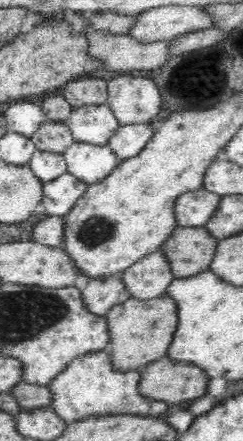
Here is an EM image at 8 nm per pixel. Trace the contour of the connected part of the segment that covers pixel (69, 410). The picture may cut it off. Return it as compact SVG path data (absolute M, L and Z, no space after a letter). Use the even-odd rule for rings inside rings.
M111 346L77 356L53 381L49 382L49 407L69 425L94 415L138 414L165 416L168 403L146 398L140 393L141 370L122 370L112 366Z

